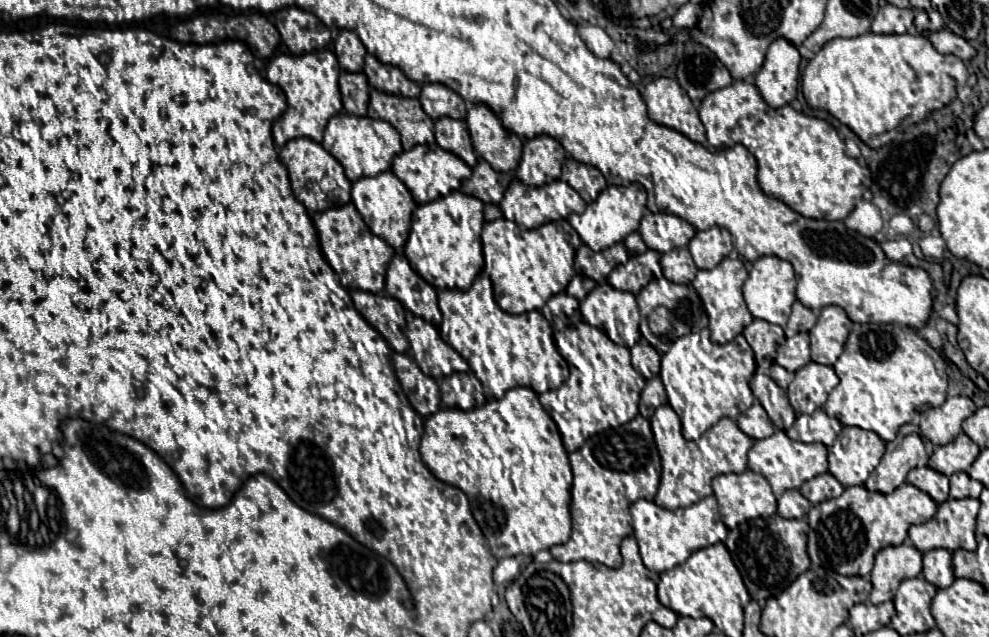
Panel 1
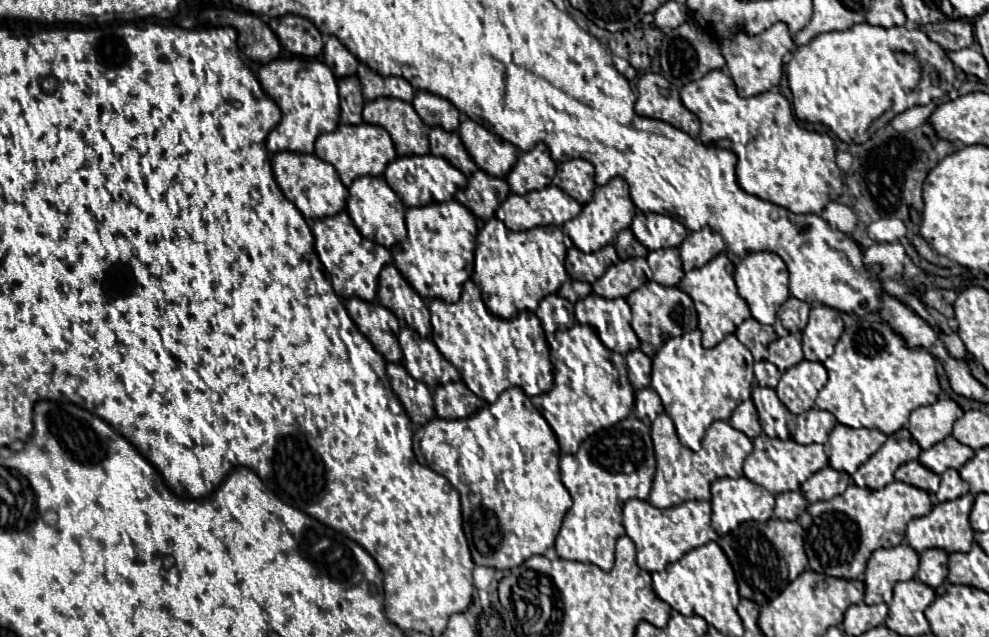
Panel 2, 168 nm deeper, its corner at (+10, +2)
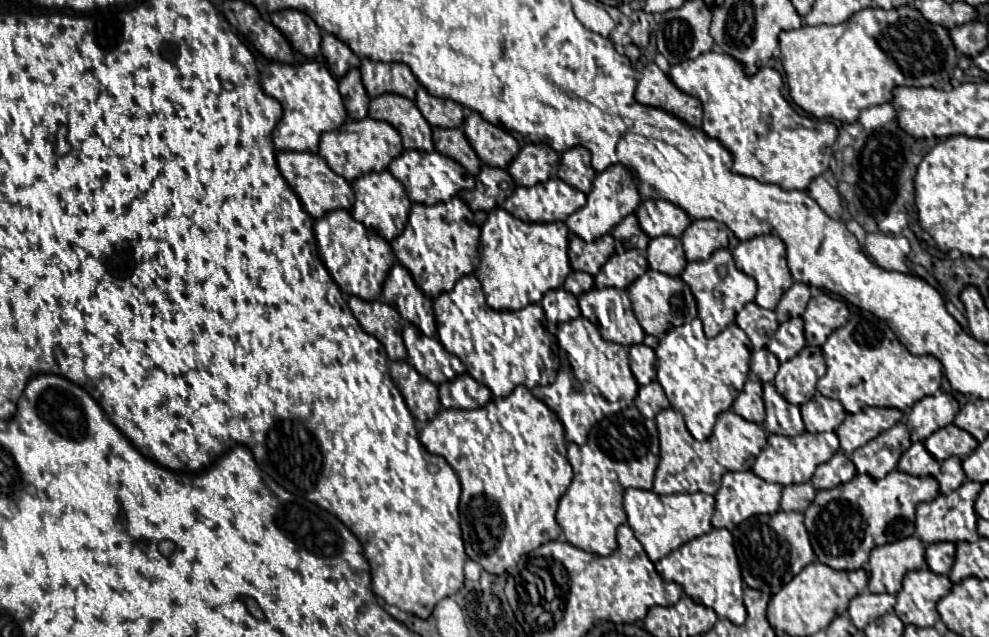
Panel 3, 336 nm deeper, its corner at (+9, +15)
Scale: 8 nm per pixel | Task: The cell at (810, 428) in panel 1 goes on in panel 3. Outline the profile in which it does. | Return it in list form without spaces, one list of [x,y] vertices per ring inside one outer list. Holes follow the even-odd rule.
[[[820,393],[812,397],[810,403],[802,407],[802,419],[810,433],[834,431],[846,417],[844,407],[836,399],[828,399]]]

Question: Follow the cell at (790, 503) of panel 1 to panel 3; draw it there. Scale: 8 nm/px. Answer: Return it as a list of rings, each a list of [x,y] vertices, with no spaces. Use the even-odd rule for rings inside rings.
[[[794,483],[794,485],[786,485],[782,489],[782,501],[780,507],[784,511],[804,511],[812,499],[814,499],[816,491],[810,483]]]

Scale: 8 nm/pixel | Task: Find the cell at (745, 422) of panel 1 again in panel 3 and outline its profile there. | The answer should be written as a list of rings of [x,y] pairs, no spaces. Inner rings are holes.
[[[748,381],[740,395],[736,397],[732,409],[746,421],[762,425],[764,421],[764,401],[762,401],[762,383]]]

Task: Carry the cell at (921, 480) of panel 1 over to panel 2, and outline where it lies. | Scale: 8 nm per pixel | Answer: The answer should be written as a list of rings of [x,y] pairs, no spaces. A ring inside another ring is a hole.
[[[911,460],[911,462],[903,464],[903,466],[899,466],[897,472],[895,472],[895,480],[917,486],[917,488],[929,492],[929,494],[935,494],[937,488],[939,488],[939,476],[933,474],[931,470],[927,470],[917,460]]]

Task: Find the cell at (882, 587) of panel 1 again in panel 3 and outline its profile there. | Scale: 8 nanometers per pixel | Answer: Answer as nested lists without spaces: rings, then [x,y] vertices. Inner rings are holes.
[[[906,537],[872,549],[869,558],[868,588],[872,593],[896,595],[906,571],[924,565],[924,543],[918,537]]]

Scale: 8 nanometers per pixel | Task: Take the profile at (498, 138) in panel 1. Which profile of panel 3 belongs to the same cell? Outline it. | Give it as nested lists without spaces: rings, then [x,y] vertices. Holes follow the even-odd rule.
[[[470,113],[464,119],[464,133],[478,153],[480,161],[492,167],[506,169],[512,157],[516,157],[516,153],[520,151],[520,143],[512,135],[484,121],[480,113]]]

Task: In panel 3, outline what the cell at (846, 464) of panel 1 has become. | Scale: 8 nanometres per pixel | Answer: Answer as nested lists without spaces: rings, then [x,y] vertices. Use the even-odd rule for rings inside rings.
[[[868,407],[868,411],[860,411],[856,415],[846,415],[844,423],[836,429],[840,439],[840,449],[850,455],[854,449],[864,447],[878,433],[890,429],[894,423],[902,419],[902,411],[898,409],[880,409]]]

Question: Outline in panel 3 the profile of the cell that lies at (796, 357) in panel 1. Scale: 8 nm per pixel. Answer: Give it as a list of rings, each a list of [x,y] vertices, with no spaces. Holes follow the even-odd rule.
[[[794,317],[778,327],[778,331],[772,335],[768,349],[778,357],[780,363],[792,359],[798,355],[804,347],[804,321],[800,317]]]

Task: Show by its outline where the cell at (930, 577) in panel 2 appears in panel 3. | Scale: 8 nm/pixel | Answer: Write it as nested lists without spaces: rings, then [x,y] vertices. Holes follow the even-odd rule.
[[[940,541],[926,545],[926,563],[938,575],[948,575],[954,561],[954,543]]]

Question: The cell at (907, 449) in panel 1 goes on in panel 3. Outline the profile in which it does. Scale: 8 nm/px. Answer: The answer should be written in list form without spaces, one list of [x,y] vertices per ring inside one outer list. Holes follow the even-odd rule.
[[[904,423],[894,425],[892,429],[880,433],[876,439],[868,441],[864,447],[857,449],[851,460],[860,474],[882,479],[896,469],[900,455],[912,445],[910,431]]]

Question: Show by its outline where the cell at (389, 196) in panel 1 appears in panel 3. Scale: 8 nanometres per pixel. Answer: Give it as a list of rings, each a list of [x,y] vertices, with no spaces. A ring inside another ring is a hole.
[[[366,173],[352,181],[352,189],[356,197],[352,217],[356,217],[356,221],[364,223],[364,227],[372,229],[374,233],[380,233],[380,237],[384,237],[386,241],[392,241],[404,231],[404,225],[408,223],[408,209],[412,203],[404,191],[404,185],[396,177],[392,177],[392,173]]]

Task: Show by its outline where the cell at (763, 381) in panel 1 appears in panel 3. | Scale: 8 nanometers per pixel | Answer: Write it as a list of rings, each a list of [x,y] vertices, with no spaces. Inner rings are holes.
[[[772,383],[763,385],[764,427],[770,433],[794,437],[805,431],[800,407],[786,401]]]

